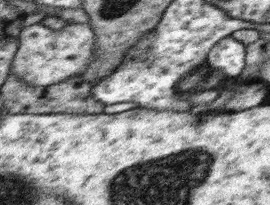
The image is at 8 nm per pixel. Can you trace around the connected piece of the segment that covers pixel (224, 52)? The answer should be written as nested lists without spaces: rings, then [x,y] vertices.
[[[229,35],[214,45],[209,53],[207,65],[223,71],[223,75],[233,79],[243,73],[246,67],[245,55],[245,45]]]

